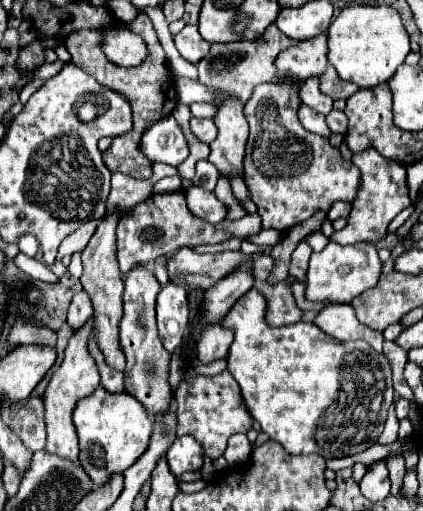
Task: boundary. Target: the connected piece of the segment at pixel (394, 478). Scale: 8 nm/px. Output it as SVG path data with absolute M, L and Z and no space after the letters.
M390 455L386 459L391 481L390 493L396 495L399 493L403 484L403 478L406 472L405 459L403 455Z

